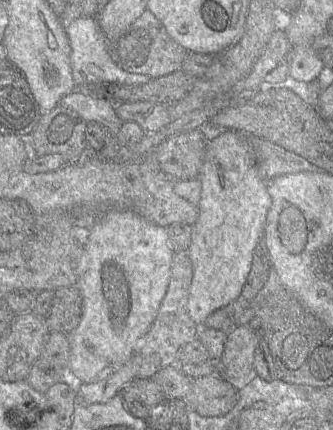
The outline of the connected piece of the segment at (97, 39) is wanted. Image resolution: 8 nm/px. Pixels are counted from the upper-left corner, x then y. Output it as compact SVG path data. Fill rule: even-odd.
M80 16L65 26L65 33L71 48L70 65L76 86L96 83L141 85L152 79L148 75L127 72L113 62L107 50L107 36L100 29L97 17Z

